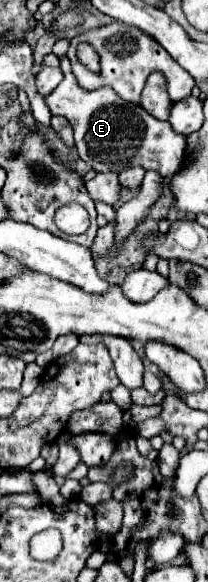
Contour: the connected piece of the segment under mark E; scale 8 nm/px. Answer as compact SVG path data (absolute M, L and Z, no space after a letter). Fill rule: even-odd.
M67 56L60 59L64 78L61 84L45 98L51 114L69 120L75 132L75 146L81 156L97 172L121 172L131 166L155 170L157 174L171 178L183 164L183 152L187 148L187 136L177 134L169 122L161 122L149 116L141 106L121 100L111 88L83 90L73 76L71 62Z

